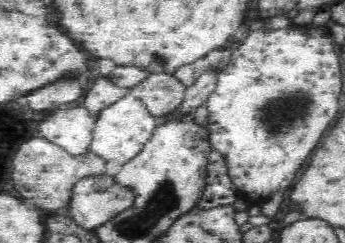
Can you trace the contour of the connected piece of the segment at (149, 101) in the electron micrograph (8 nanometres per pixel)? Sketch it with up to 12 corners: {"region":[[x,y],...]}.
{"region":[[149,73],[129,89],[152,116],[181,108],[187,86]]}

